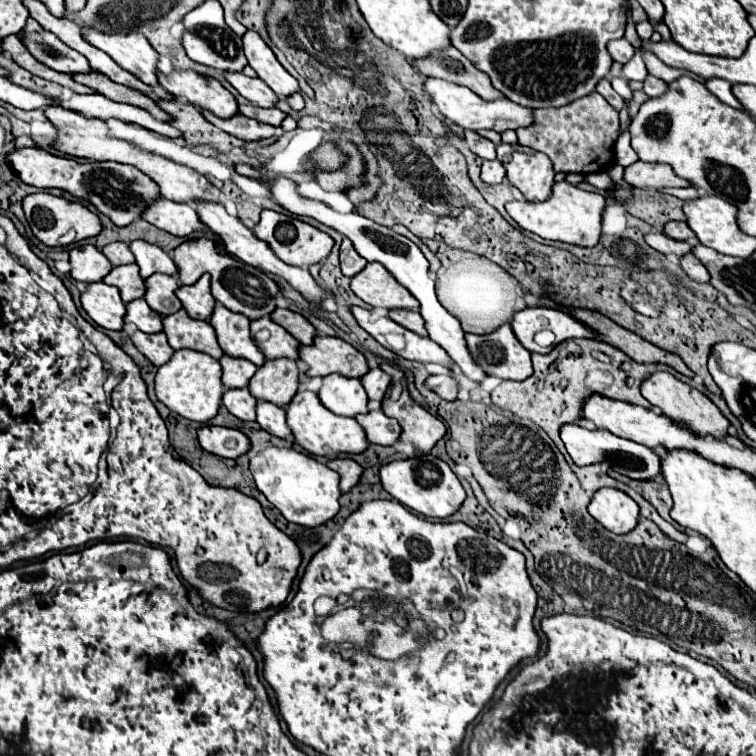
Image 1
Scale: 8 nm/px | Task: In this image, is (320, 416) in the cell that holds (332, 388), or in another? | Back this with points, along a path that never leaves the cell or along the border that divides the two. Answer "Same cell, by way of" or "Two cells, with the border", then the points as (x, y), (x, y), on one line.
Two cells, with the border (317, 391), (319, 401), (322, 401), (323, 405), (327, 407), (329, 411), (332, 411), (337, 415), (342, 415), (343, 417), (355, 418)

